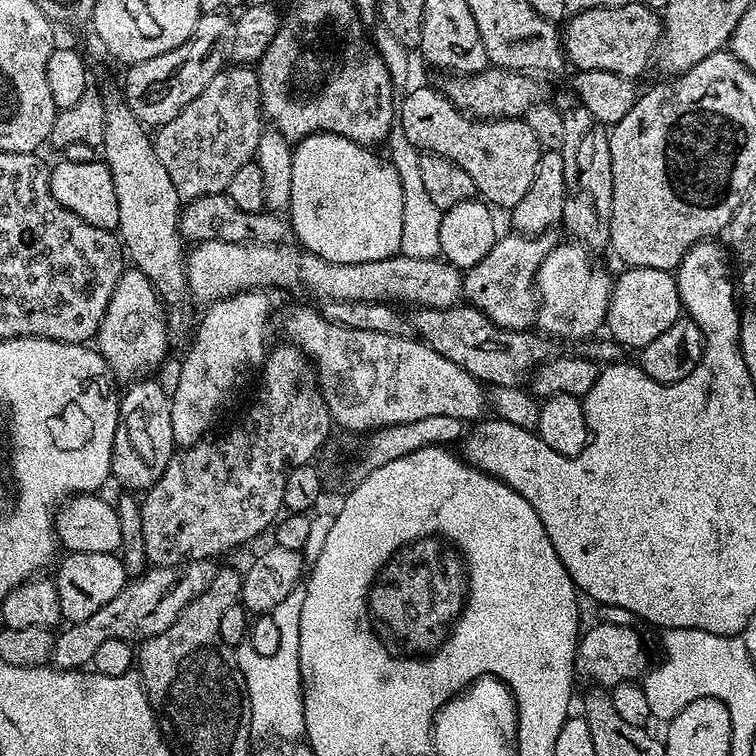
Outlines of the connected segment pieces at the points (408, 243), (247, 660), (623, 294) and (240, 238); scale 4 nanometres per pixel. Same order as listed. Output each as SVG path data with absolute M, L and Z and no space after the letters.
M398 126L393 127L386 141L388 159L398 172L402 182L403 212L402 240L399 253L408 258L437 259L441 250L441 218L443 211L431 201L430 194L423 185L421 172L421 153L413 146L404 131Z
M297 586L279 602L270 613L278 622L282 633L282 646L267 656L247 646L235 649L236 661L248 683L248 701L252 707L252 723L257 729L277 728L283 739L296 742L304 736L304 686L300 678L300 655L298 654L298 626L302 618L302 602L306 602L303 587Z
M625 267L624 273L612 281L612 300L608 303L606 332L611 339L625 349L639 350L646 342L654 342L658 334L670 330L681 319L682 305L672 272L649 268Z
M224 194L203 196L197 200L189 200L181 207L180 226L178 229L185 241L222 240L239 244L283 244L293 235L291 223L283 215L267 210L247 212Z

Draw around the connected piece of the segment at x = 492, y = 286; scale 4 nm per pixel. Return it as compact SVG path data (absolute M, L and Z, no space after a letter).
M549 230L533 237L519 234L501 235L494 242L490 254L486 254L482 262L463 273L463 299L500 328L511 332L531 329L536 323L538 307L536 275L542 262L558 243L558 237L554 233L555 231Z

